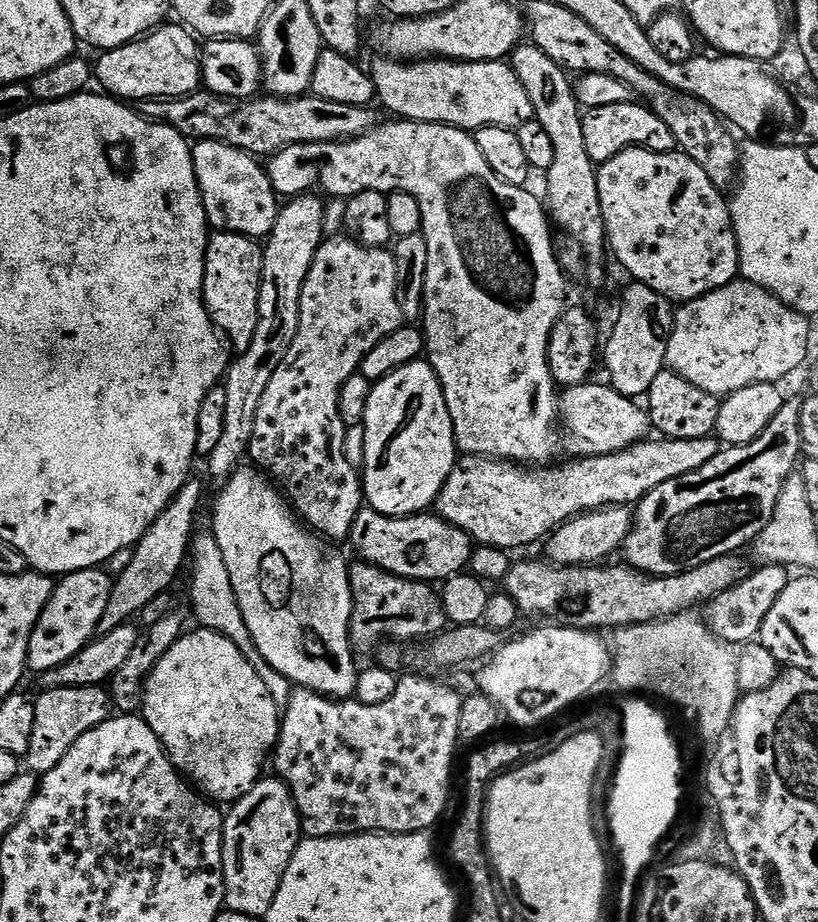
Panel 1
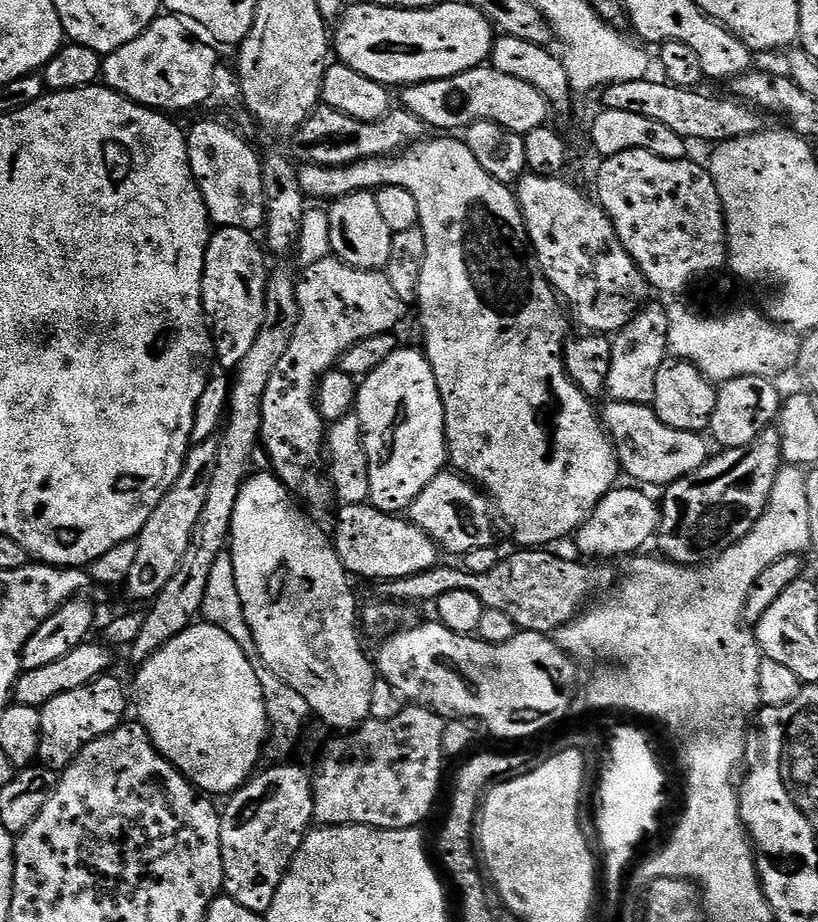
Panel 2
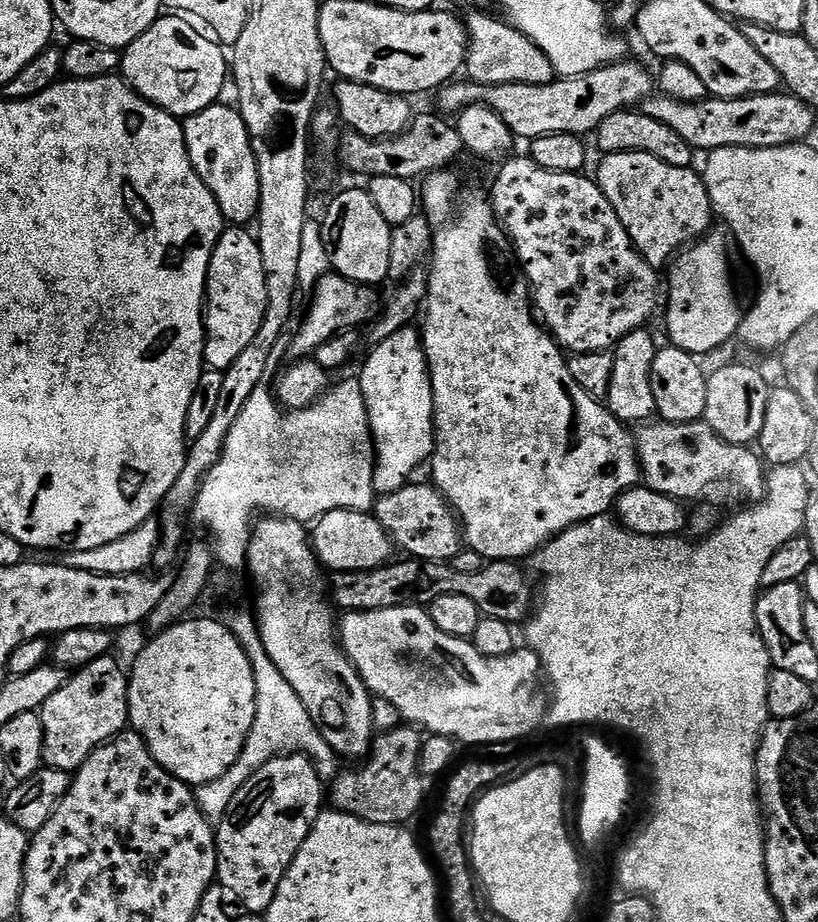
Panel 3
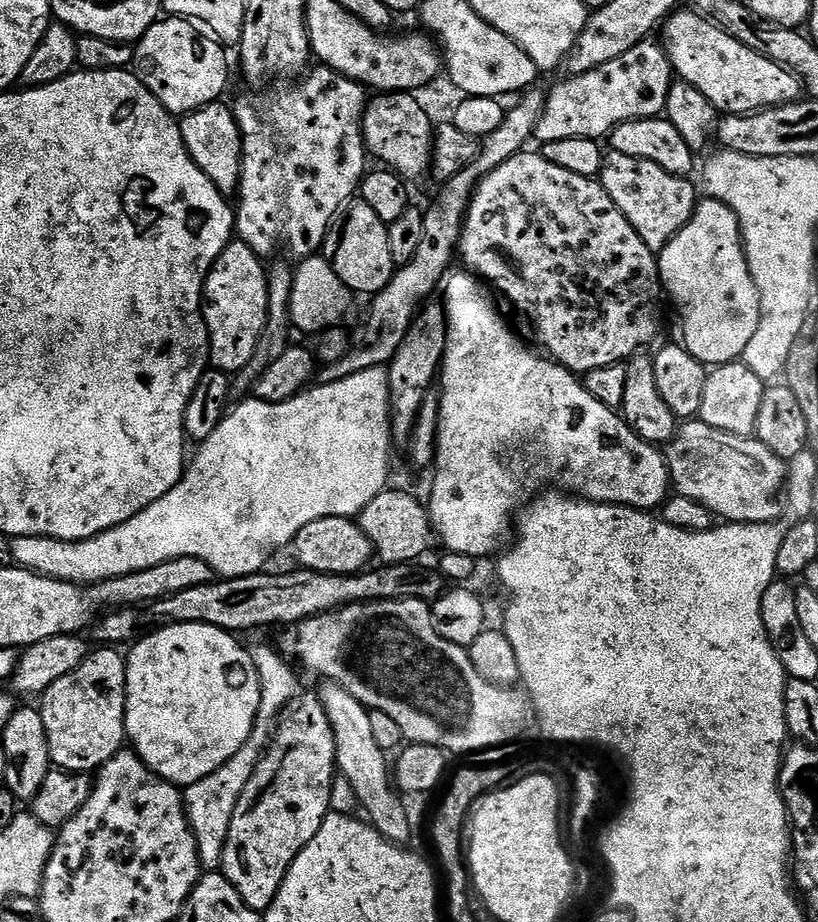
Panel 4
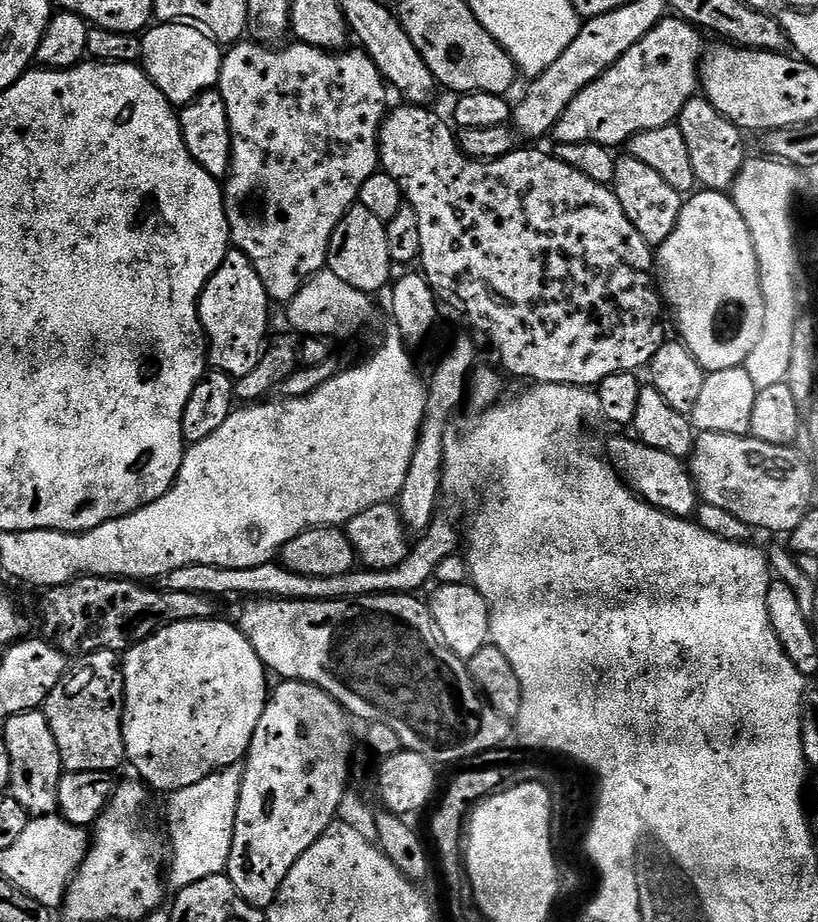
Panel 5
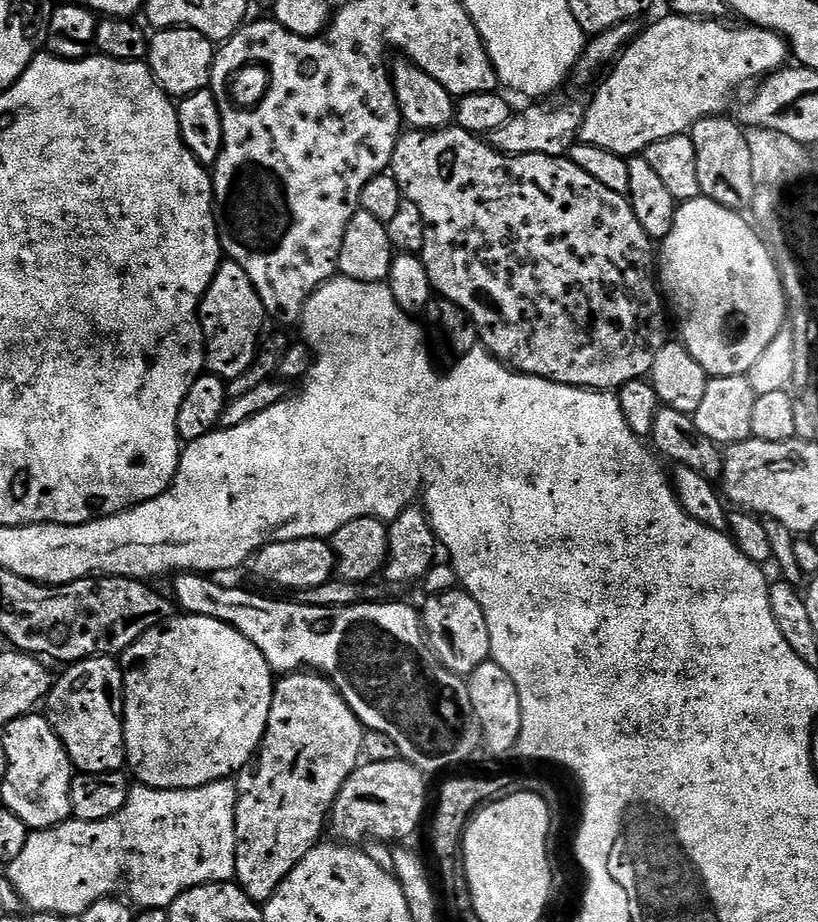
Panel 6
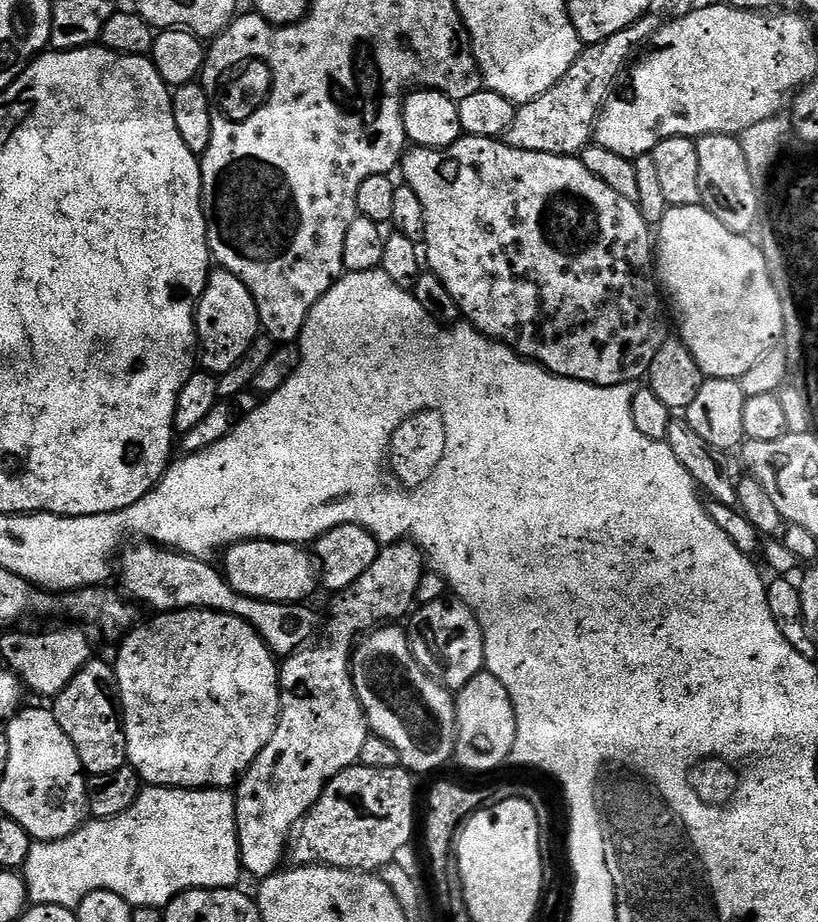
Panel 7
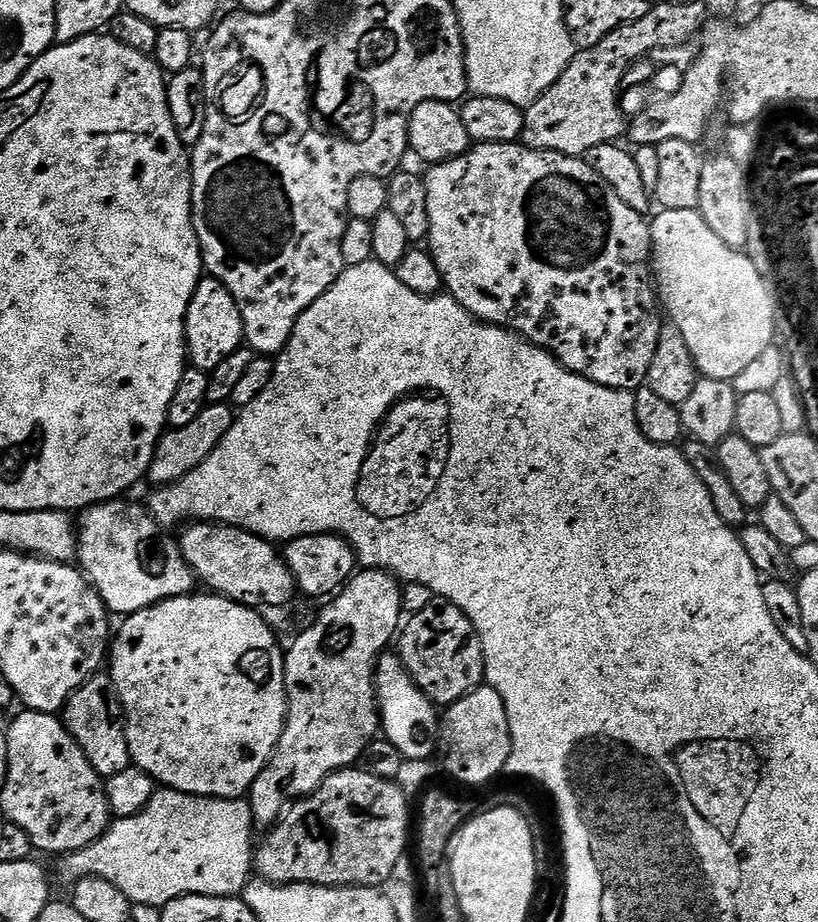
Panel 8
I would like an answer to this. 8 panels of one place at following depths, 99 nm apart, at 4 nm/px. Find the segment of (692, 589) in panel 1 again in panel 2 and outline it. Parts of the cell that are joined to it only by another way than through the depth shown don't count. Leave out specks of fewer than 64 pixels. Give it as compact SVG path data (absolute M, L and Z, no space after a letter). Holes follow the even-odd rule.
M516 550L513 556L505 555L486 574L470 574L463 567L443 568L437 566L426 570L422 574L409 576L406 581L408 587L408 598L414 604L420 604L423 600L435 602L442 598L442 594L450 594L450 590L470 590L470 594L478 594L478 598L484 603L485 608L502 610L502 614L510 614L514 618L517 629L522 632L543 632L545 634L555 633L557 630L569 624L580 615L581 611L589 607L591 598L595 592L603 588L611 589L617 583L618 576L608 568L595 568L595 563L584 562L579 564L576 560L567 560L564 556L555 556L552 550Z

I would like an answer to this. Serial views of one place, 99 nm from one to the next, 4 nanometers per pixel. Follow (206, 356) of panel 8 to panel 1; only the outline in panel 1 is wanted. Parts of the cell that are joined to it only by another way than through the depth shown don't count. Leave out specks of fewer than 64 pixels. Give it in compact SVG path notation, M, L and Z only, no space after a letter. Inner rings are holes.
M218 231L209 235L204 263L204 305L216 323L216 329L237 353L248 349L250 342L254 342L254 330L258 330L258 298L263 265L263 247L253 237Z

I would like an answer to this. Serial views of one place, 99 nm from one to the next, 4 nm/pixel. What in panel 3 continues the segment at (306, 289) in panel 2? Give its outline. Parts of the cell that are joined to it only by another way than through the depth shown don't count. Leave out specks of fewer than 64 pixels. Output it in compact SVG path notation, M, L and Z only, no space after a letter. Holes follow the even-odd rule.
M329 274L320 279L313 292L316 293L313 294L312 305L300 324L300 333L292 340L293 357L311 357L318 350L318 346L322 346L322 342L334 338L339 332L359 329L359 324L367 325L377 319L378 300L376 304L375 287Z

